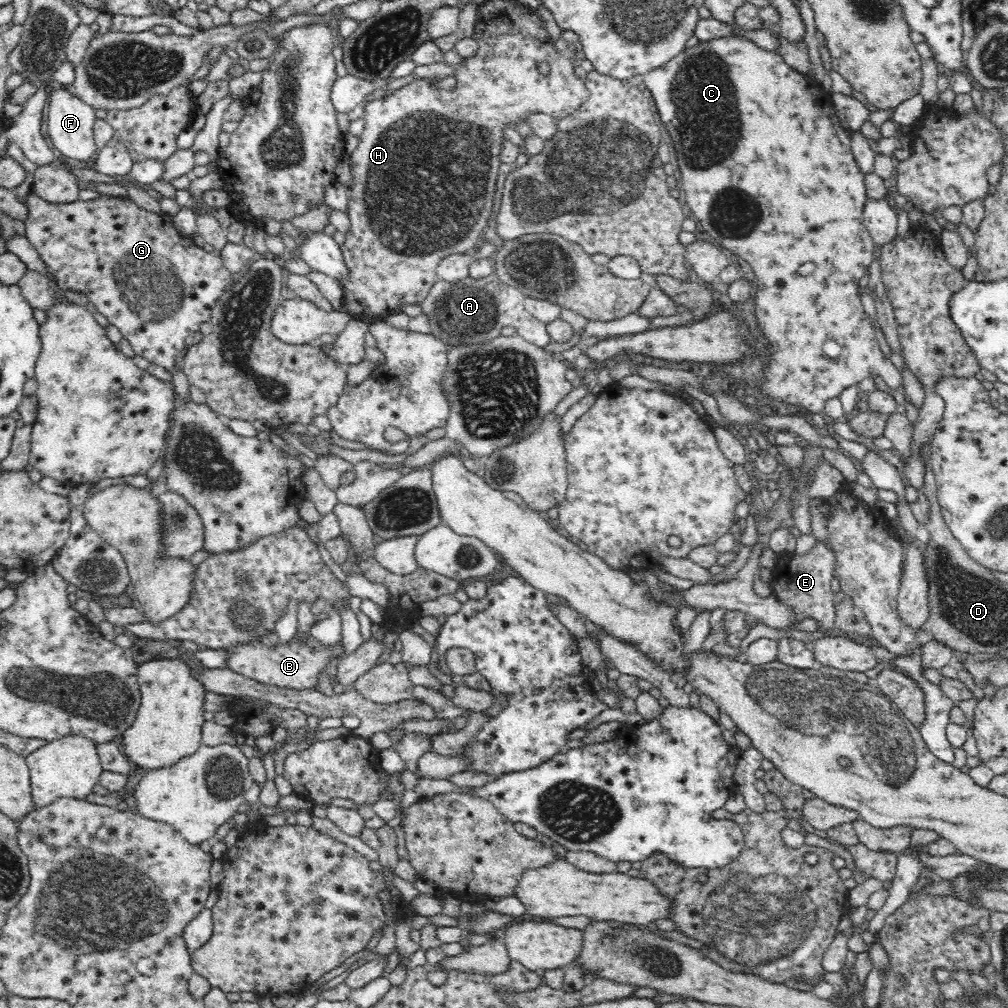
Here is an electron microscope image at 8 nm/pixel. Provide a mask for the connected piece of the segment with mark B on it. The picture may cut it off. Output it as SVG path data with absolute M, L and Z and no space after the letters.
M296 638L288 646L283 646L281 643L274 647L266 646L260 640L228 647L226 651L229 654L227 662L230 670L264 684L302 690L314 689L318 684L318 672L330 662L332 656L341 656L344 648L341 644L328 649L312 638L310 642L302 645Z

